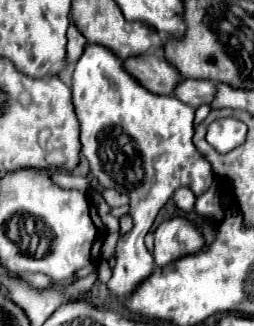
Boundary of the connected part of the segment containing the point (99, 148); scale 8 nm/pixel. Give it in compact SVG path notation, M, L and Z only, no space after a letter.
M86 45L72 75L72 101L80 119L82 155L90 163L90 173L100 185L130 195L134 229L120 237L116 265L108 281L112 297L128 297L156 269L144 237L160 207L178 187L190 187L196 195L202 195L214 183L214 175L210 163L192 143L194 107L176 97L160 97L146 91L110 49Z

